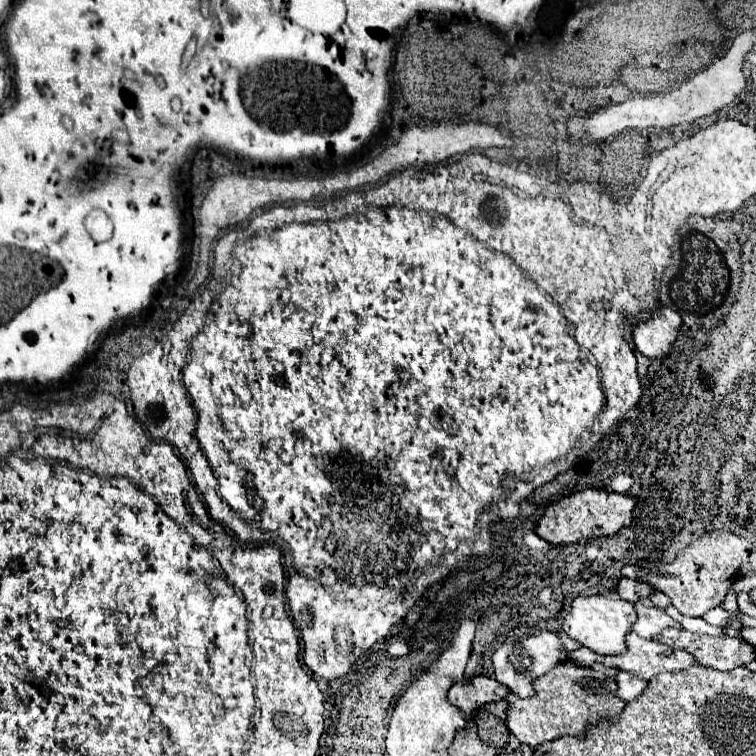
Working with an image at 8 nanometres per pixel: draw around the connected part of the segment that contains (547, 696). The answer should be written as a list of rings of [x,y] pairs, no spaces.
[[[564,661],[540,677],[536,683],[536,695],[530,699],[516,699],[508,707],[508,729],[526,745],[536,747],[544,741],[558,737],[586,737],[588,727],[596,727],[602,721],[612,721],[622,713],[626,701],[616,695],[616,679],[608,677],[592,667],[580,667],[572,661]]]

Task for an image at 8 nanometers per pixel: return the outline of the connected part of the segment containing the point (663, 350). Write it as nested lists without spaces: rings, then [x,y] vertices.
[[[662,307],[652,319],[634,327],[634,343],[642,355],[650,359],[664,359],[678,339],[680,327],[682,317],[674,309]]]

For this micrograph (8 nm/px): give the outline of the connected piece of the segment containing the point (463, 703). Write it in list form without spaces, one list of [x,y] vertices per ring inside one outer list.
[[[478,675],[468,683],[452,685],[448,691],[448,701],[456,705],[460,711],[464,711],[466,715],[472,715],[476,709],[480,709],[490,701],[508,699],[510,693],[512,693],[510,689],[504,689],[504,685],[500,685],[492,677]]]

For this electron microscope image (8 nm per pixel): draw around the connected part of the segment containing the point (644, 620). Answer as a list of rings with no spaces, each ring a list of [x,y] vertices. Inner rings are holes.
[[[638,601],[636,613],[638,613],[638,621],[636,621],[636,625],[632,625],[632,629],[634,629],[634,633],[638,633],[644,639],[654,639],[658,633],[662,633],[668,627],[682,629],[680,623],[676,623],[666,611],[658,609],[658,607],[644,607]]]

